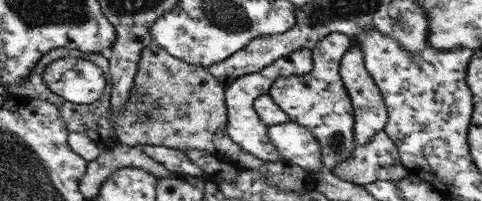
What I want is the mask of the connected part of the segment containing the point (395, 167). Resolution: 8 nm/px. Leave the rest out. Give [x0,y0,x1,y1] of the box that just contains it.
[335,132,410,185]

